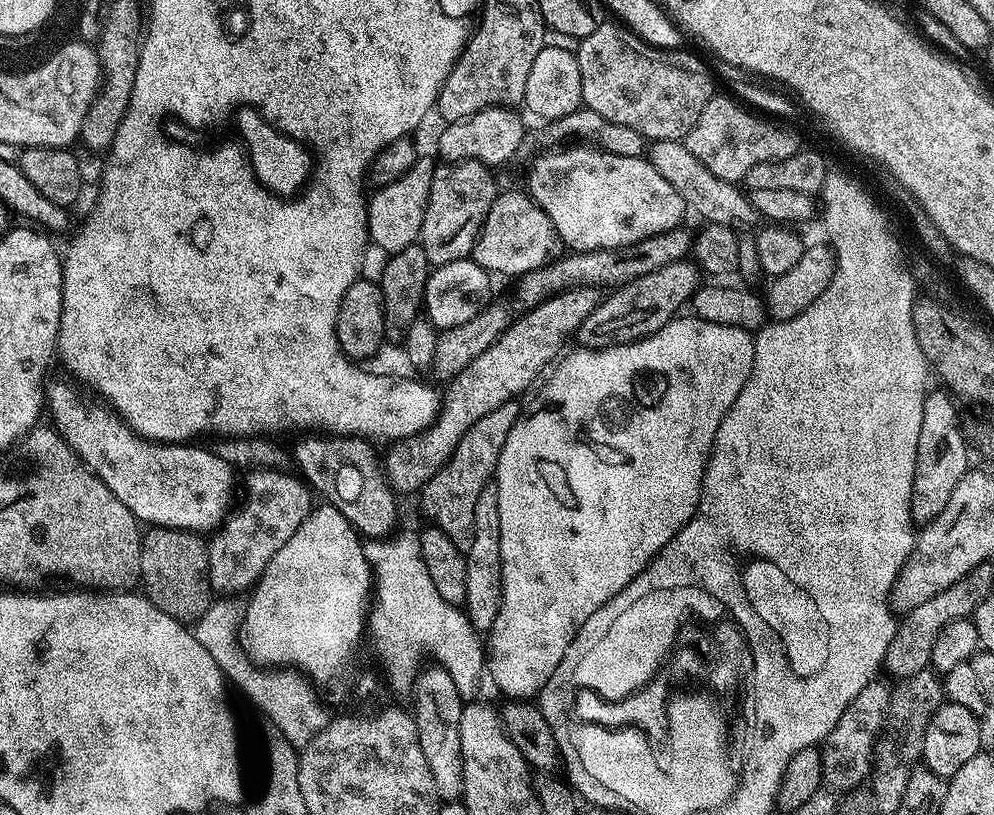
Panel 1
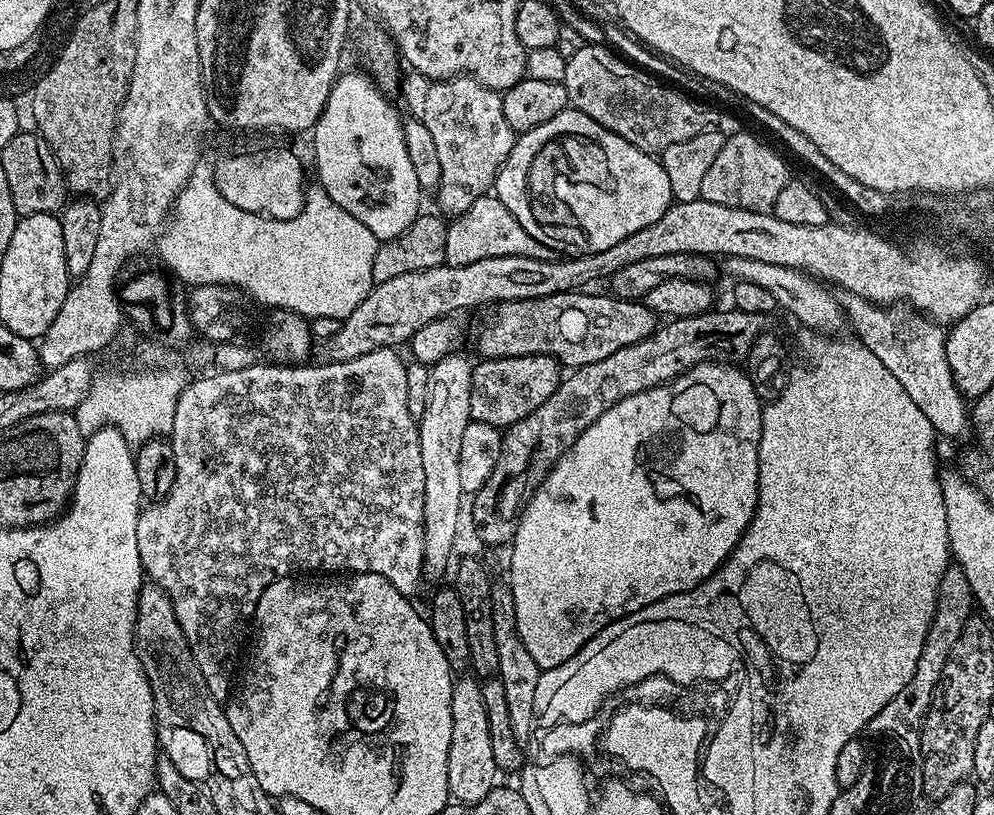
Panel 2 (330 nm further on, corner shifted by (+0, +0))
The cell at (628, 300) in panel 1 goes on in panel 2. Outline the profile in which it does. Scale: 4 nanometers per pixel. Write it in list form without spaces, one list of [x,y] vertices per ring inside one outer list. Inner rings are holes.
[[[506,356],[497,360],[481,359],[472,370],[470,382],[470,414],[472,419],[506,429],[514,422],[526,418],[560,384],[561,365],[552,356]]]

